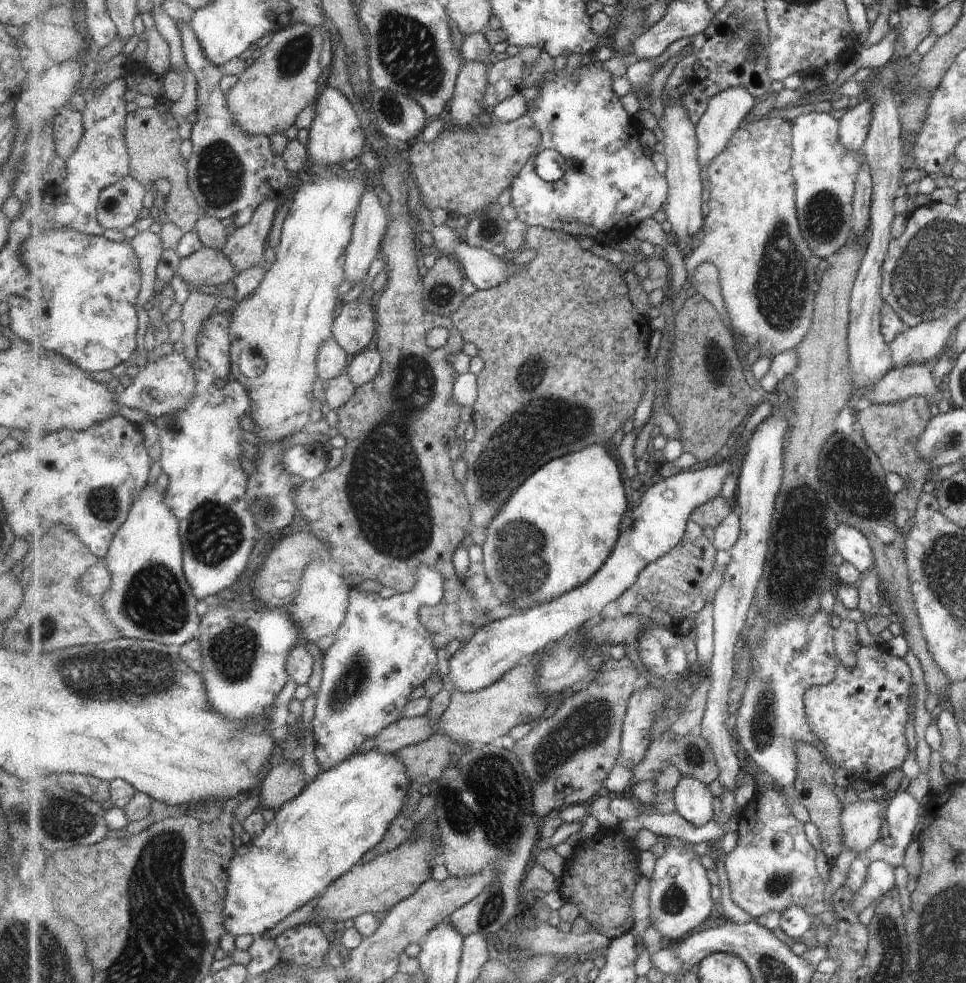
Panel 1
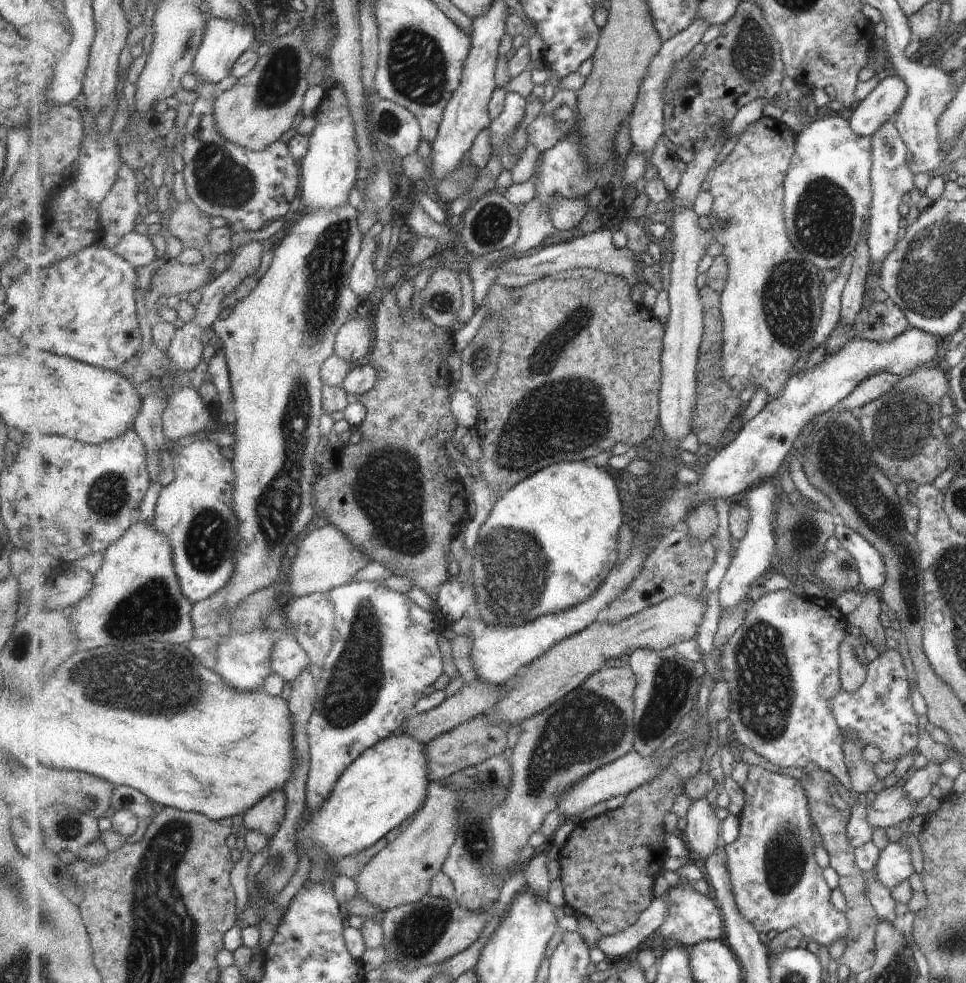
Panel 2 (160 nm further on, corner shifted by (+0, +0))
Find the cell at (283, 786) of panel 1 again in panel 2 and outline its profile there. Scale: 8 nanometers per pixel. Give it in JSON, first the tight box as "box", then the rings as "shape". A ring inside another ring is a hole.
{"box":[243,790,287,839],"shape":[[[284,790],[271,793],[243,814],[244,826],[249,831],[266,834],[271,839],[283,824],[286,812],[287,797]]]}

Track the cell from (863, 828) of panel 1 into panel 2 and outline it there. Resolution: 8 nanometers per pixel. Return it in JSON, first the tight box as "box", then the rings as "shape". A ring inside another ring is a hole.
{"box":[866,786,916,829],"shape":[[[900,786],[881,789],[873,802],[866,806],[866,821],[871,828],[880,829],[897,826],[913,814],[916,804],[903,792]]]}

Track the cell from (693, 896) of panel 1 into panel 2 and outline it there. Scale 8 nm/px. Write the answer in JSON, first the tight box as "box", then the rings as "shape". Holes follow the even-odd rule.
{"box":[659,878,726,947],"shape":[[[679,878],[680,886],[669,888],[667,896],[670,898],[672,908],[670,909],[669,918],[666,918],[665,924],[660,927],[659,934],[663,938],[670,938],[681,942],[685,947],[696,945],[700,942],[712,940],[726,940],[725,917],[717,904],[708,898],[707,895],[699,894],[691,888],[688,881]]]}

